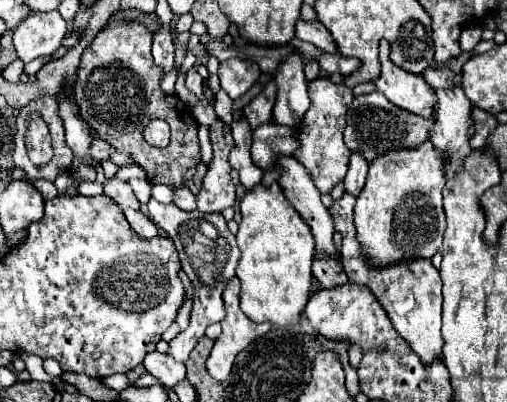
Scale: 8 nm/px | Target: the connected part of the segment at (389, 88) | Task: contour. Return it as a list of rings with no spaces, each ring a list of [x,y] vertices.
[[[385,40],[379,46],[379,62],[381,76],[375,80],[377,90],[383,92],[385,98],[395,106],[419,114],[421,118],[429,118],[437,104],[437,96],[435,90],[423,82],[423,76],[409,74],[389,62],[389,42]]]

